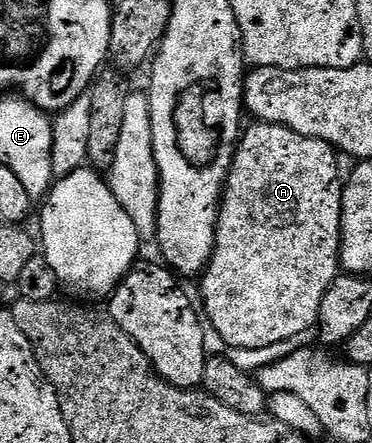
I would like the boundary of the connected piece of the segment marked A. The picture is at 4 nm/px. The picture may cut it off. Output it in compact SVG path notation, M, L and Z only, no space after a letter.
M260 121L246 126L241 132L237 152L233 155L233 164L229 177L225 180L225 190L221 197L221 206L217 213L217 243L213 246L213 258L203 272L199 288L204 299L203 315L207 323L215 328L219 336L229 347L239 349L263 349L264 346L278 344L289 337L307 330L317 322L319 305L323 305L323 293L331 286L341 267L341 192L342 180L337 180L338 152L327 141L315 137L303 137L278 123Z

